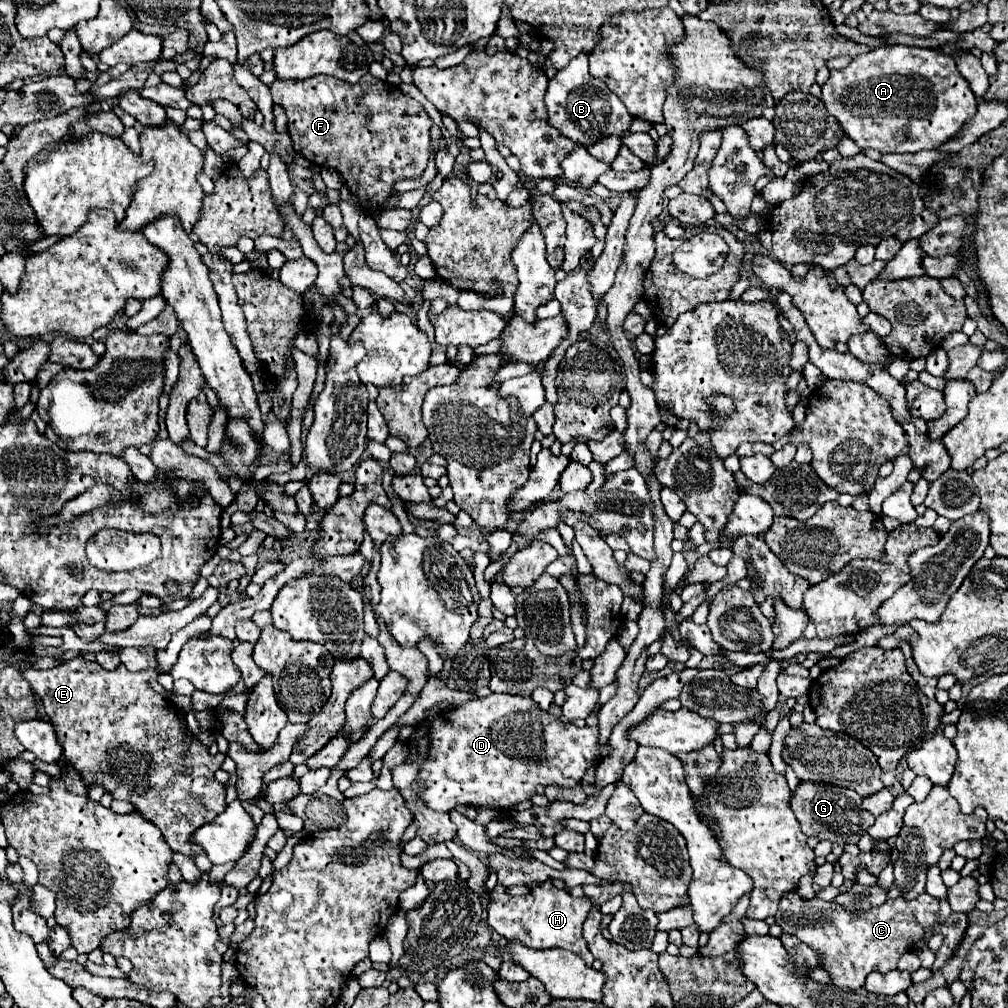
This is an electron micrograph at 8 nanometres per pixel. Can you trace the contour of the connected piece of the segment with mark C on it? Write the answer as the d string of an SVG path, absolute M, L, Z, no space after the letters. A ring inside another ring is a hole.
M787 892L779 902L775 920L783 928L783 932L797 936L801 942L815 950L821 966L831 976L831 984L857 990L865 984L867 974L897 970L899 958L905 952L913 950L913 946L925 936L925 932L931 932L931 928L939 922L939 900L929 894L921 894L911 902L907 902L905 898L897 898L887 900L879 908L855 914L845 910L843 906L837 908L837 904L833 902L825 902L819 898L803 900L797 892Z

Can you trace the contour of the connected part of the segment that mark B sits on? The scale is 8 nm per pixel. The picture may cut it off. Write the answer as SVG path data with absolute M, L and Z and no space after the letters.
M579 54L569 62L569 66L555 74L555 78L547 86L545 106L549 124L581 148L589 148L591 142L599 142L599 138L607 138L611 134L621 136L623 132L627 132L633 120L623 102L603 82L595 80L589 74L587 54Z

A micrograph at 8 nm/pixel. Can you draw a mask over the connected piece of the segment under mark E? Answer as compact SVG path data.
M73 658L49 670L25 670L23 678L31 684L35 694L41 696L49 722L55 726L55 732L63 742L67 764L79 770L83 782L89 788L103 786L115 800L131 802L135 812L143 814L143 818L161 830L165 842L173 852L187 854L189 858L203 854L203 848L191 842L191 834L195 834L199 826L219 816L227 806L225 788L213 778L227 756L211 756L207 752L207 746L203 746L195 736L187 734L179 712L175 712L175 708L171 708L163 696L149 688L147 680L159 678L155 670L129 672L121 664L117 670L109 672L97 662Z

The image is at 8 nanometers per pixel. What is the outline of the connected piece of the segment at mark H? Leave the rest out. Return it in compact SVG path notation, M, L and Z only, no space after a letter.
M543 882L541 886L533 888L527 896L509 896L505 886L497 886L493 892L489 892L487 924L511 942L519 942L521 946L527 946L533 950L565 948L581 956L585 964L591 966L595 958L589 952L587 942L583 940L583 934L581 934L581 926L587 920L591 906L593 902L587 896L575 898L567 890L555 888L551 882Z

